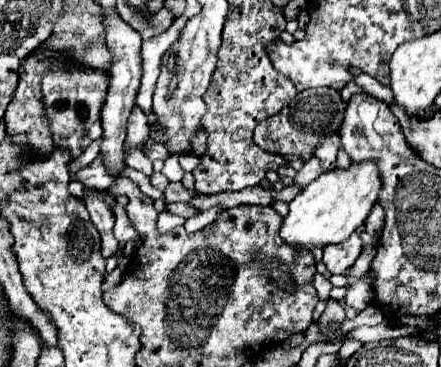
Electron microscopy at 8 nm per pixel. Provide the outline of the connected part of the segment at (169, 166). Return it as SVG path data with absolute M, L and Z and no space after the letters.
M177 155L166 159L161 172L170 182L180 182L185 174L184 170L180 167Z

